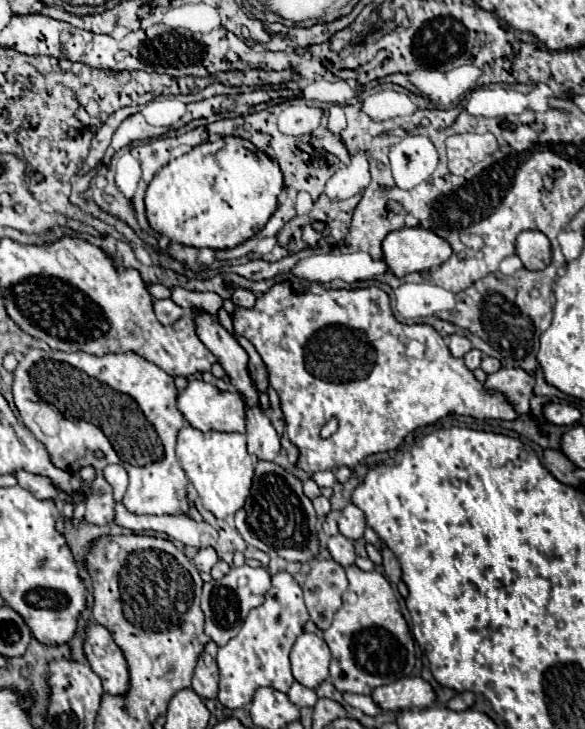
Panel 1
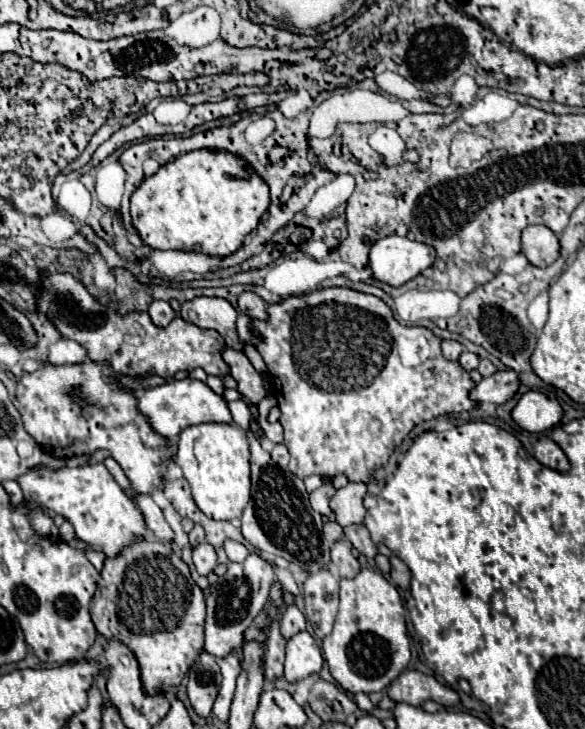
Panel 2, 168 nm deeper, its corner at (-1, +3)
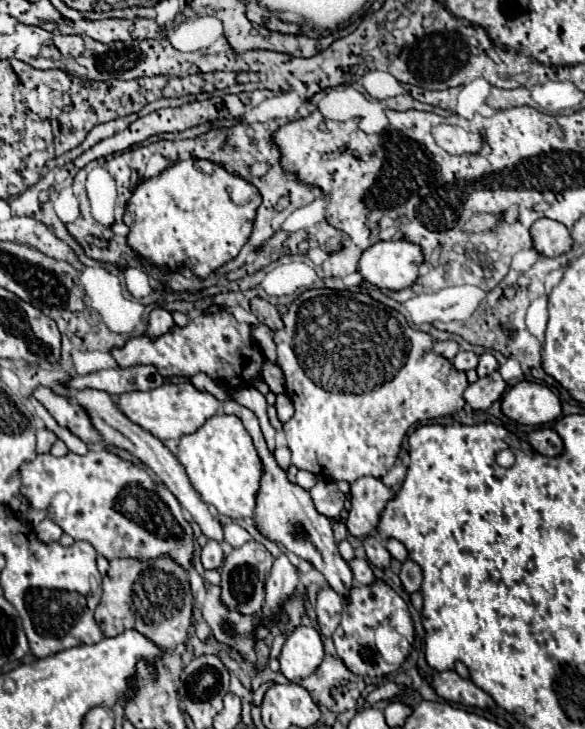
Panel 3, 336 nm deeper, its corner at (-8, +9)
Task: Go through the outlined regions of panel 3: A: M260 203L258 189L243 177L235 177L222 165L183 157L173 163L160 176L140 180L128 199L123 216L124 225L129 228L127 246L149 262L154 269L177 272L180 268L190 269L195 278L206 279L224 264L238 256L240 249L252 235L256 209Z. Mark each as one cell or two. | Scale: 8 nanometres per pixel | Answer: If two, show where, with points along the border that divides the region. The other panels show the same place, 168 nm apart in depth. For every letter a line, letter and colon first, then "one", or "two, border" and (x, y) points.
A: one

